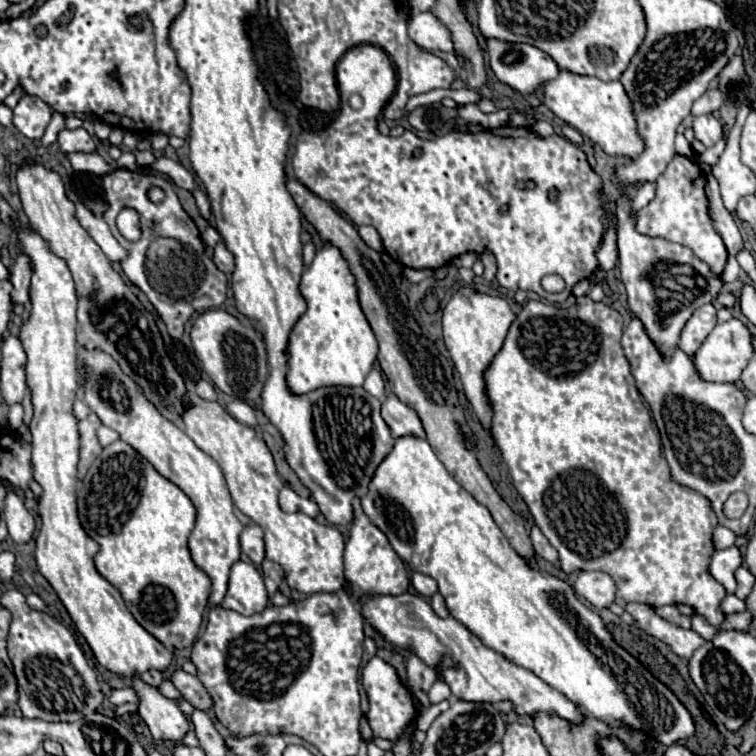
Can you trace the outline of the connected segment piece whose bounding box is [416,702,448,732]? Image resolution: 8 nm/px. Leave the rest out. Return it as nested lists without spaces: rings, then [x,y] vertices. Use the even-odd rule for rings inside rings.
[[[440,702],[440,704],[432,704],[426,712],[422,712],[420,714],[420,718],[418,718],[418,728],[422,730],[422,732],[426,732],[426,728],[434,722],[434,718],[438,716],[438,714],[442,714],[444,710],[448,710],[448,702]]]

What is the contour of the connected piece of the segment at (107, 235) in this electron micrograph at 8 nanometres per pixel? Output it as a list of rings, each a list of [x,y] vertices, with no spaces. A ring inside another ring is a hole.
[[[76,200],[76,216],[80,220],[80,224],[86,228],[86,232],[94,238],[94,242],[102,248],[102,252],[108,256],[110,262],[122,262],[128,252],[116,242],[116,238],[112,236],[108,224],[100,218],[96,218],[80,200]]]

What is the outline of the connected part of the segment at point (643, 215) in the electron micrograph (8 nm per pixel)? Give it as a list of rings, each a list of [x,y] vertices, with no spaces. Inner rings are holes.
[[[676,156],[666,172],[656,180],[658,190],[656,198],[644,206],[638,214],[638,232],[646,236],[662,236],[664,240],[684,244],[694,250],[694,254],[700,260],[706,260],[710,268],[714,268],[714,274],[722,274],[726,264],[726,246],[722,244],[722,238],[718,232],[714,232],[710,214],[708,214],[708,200],[706,200],[706,176],[702,170],[686,156]]]

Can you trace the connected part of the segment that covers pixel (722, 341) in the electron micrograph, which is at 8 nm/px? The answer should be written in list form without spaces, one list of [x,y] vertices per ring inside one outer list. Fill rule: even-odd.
[[[732,318],[724,324],[718,324],[710,336],[704,340],[700,350],[694,354],[694,364],[704,380],[710,382],[738,382],[742,370],[754,356],[754,346],[752,346],[752,334],[744,322],[738,318]]]

